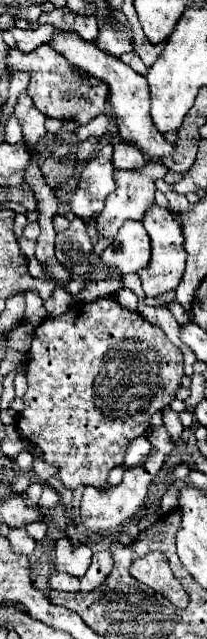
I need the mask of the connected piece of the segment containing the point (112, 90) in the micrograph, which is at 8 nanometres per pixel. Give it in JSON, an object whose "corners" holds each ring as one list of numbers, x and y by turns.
{"corners":[[57,30,53,34,53,40,49,42,49,46,59,50,59,54,63,54,75,68,79,68,87,76,93,76,93,78,99,78,99,80,107,82,107,86,109,86,109,106,113,110,113,118,117,120,121,142,137,146,151,160,161,160,165,156,175,154,175,146,169,144,163,138,163,134,159,134,155,130,155,126,151,122,151,114,149,114,149,86,147,86,147,80,143,76,139,76,133,68,129,68,119,58,115,58,111,54,105,54,101,48,95,46,95,42,83,40,77,32]]}

